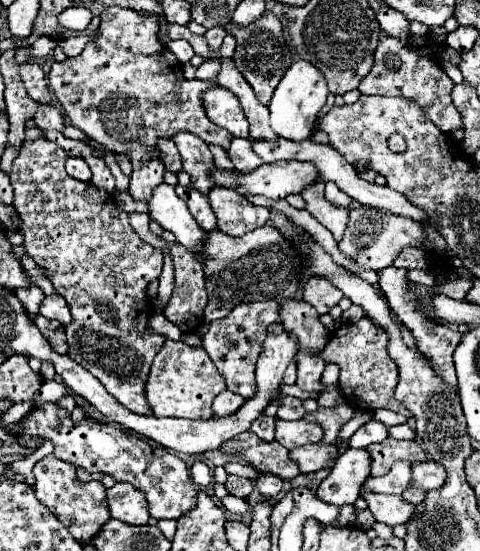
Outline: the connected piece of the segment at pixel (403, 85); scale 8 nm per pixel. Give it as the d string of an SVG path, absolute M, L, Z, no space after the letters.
M384 32L380 34L380 42L374 54L374 66L358 86L360 94L402 96L408 102L416 102L430 118L430 122L446 134L460 130L464 126L462 116L456 110L450 96L452 88L454 88L454 82L446 76L446 72L440 66L436 66L436 62L428 62L428 58L418 58L418 54L412 54L412 50L408 50L406 46L400 46L400 42L396 42L394 38L388 38Z

